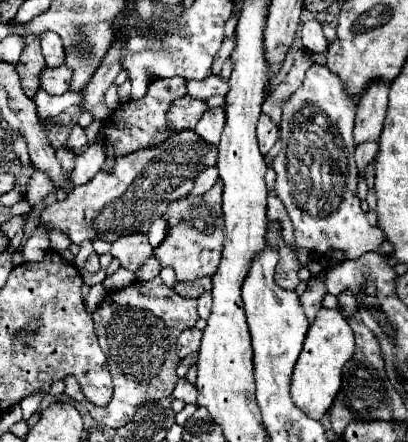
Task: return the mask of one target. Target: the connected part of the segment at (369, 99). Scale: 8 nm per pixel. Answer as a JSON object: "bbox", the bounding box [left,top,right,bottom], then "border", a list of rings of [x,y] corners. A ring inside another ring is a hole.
{"bbox":[353,82,389,146],"border":[[[373,82],[365,90],[365,94],[357,100],[357,116],[355,116],[355,130],[353,130],[355,146],[363,142],[379,140],[385,112],[387,112],[387,94],[389,94],[389,84]]]}

